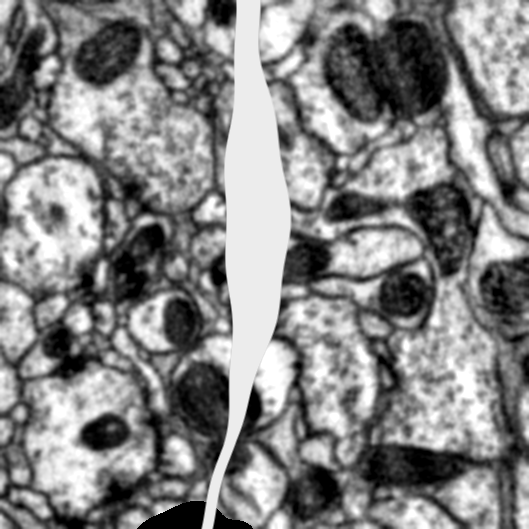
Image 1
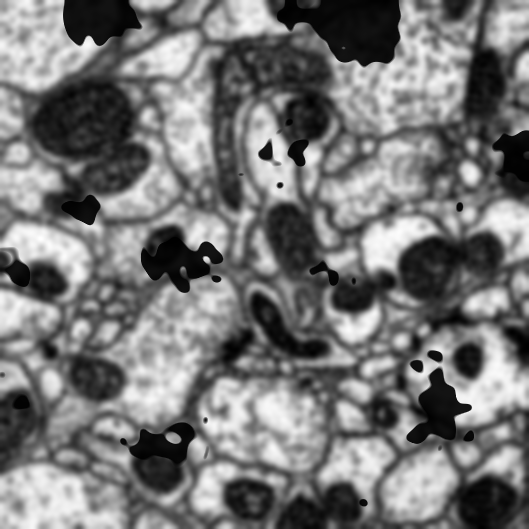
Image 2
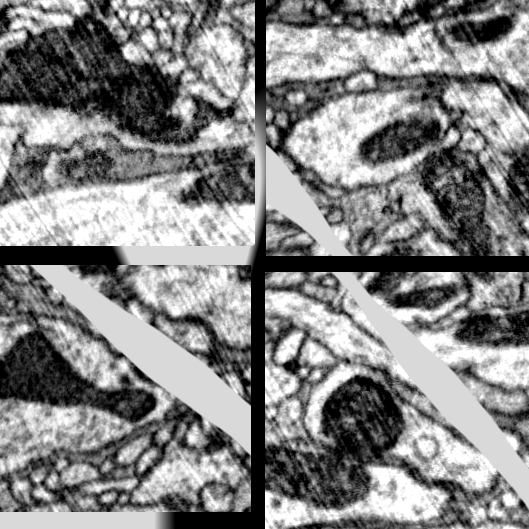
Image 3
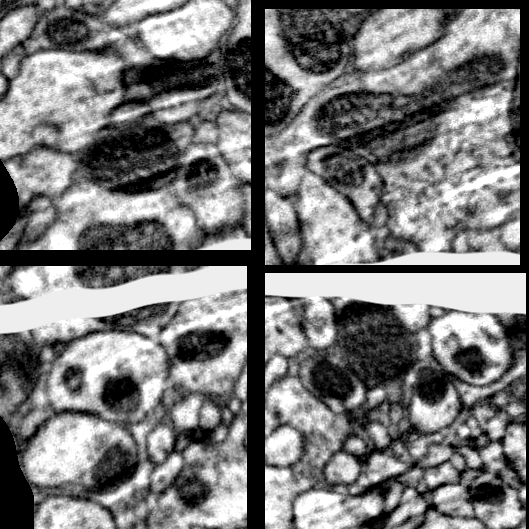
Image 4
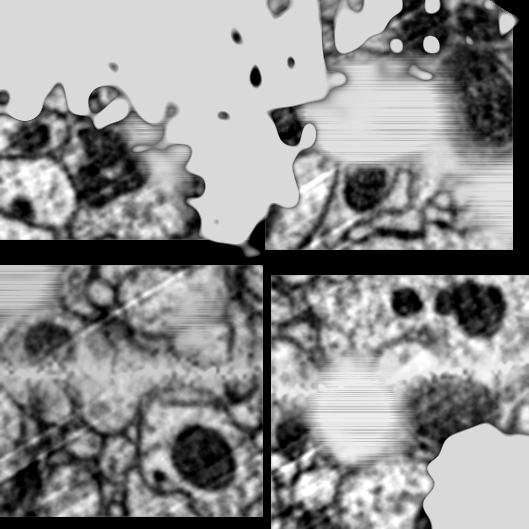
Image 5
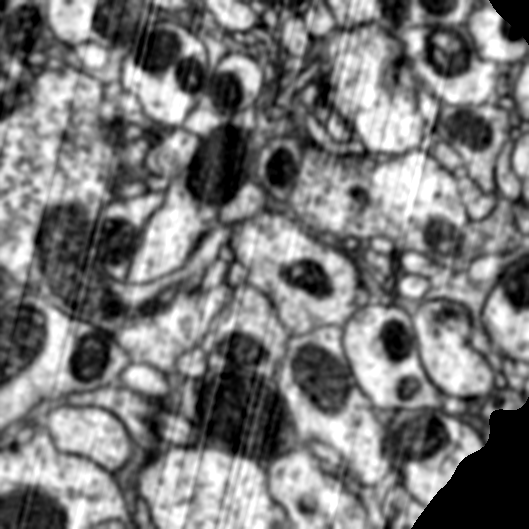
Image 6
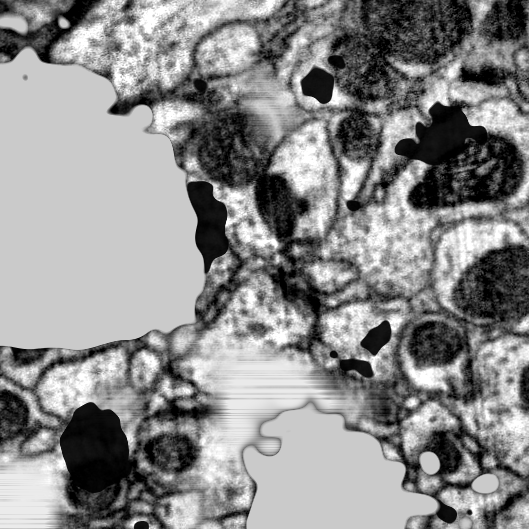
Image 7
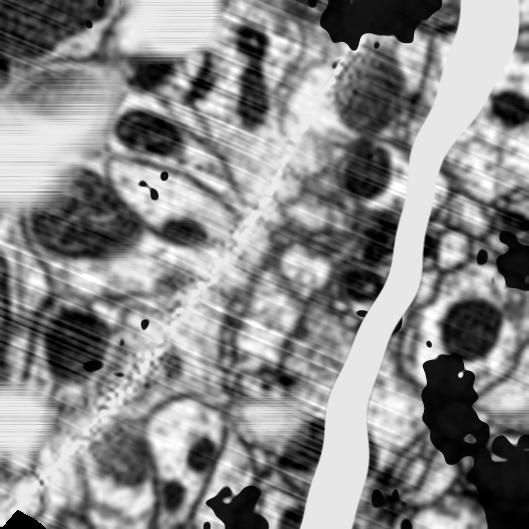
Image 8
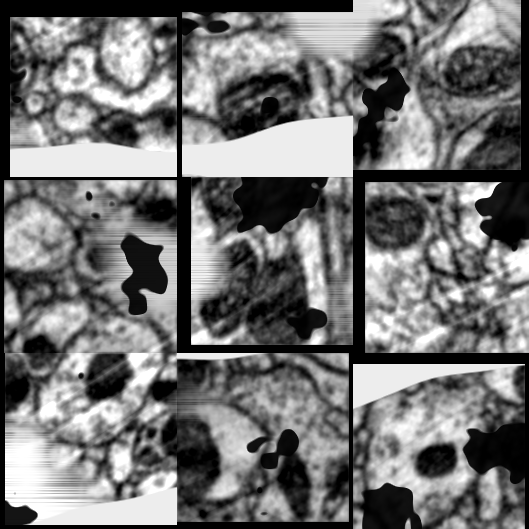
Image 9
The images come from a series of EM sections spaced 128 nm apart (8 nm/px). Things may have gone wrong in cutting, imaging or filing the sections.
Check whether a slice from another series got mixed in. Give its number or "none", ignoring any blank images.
3

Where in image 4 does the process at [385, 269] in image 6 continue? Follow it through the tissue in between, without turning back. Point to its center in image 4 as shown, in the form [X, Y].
[210, 416]

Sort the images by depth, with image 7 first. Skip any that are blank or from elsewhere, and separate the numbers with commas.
7, 5, 8, 9, 1, 2, 6, 4

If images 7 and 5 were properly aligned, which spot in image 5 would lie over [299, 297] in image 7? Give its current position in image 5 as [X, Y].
[245, 289]

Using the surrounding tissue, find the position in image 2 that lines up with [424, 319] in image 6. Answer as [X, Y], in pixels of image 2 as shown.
[48, 318]

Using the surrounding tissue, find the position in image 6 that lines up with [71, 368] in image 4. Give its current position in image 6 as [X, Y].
[401, 393]

